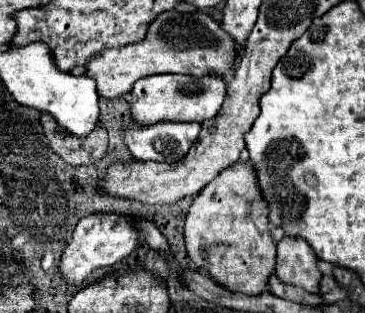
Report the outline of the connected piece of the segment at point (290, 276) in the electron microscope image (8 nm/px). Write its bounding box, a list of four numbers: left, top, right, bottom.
[277,236,323,294]

